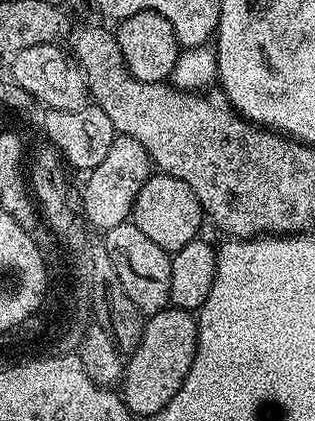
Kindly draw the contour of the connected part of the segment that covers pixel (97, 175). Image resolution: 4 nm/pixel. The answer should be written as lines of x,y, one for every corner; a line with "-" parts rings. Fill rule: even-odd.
117,134
116,139
110,144
105,158
93,168
87,171
82,188
82,201
84,216
87,225
93,231
106,232
118,224
129,221
132,217
134,200
138,200
138,192
142,192
142,184
153,173
154,167
146,148
134,140
134,136

